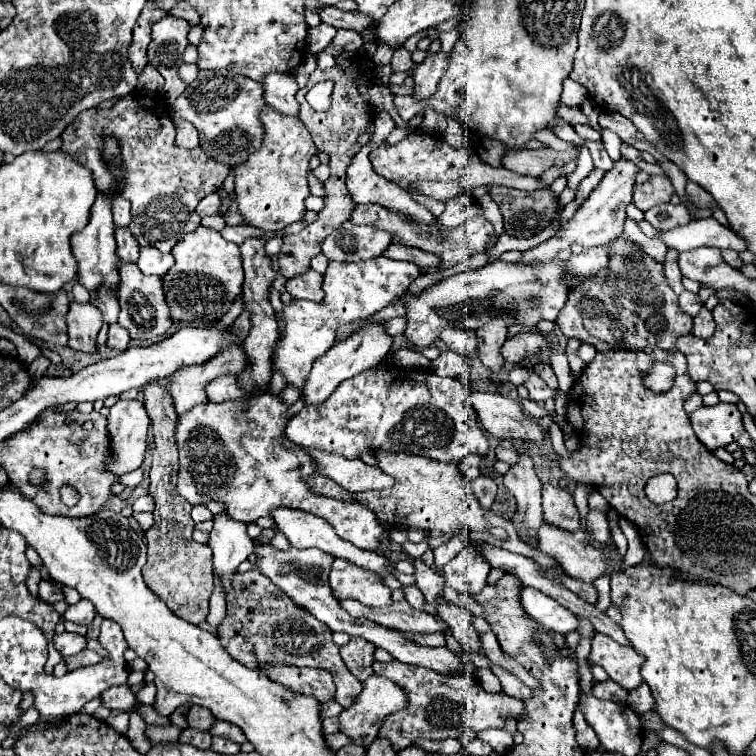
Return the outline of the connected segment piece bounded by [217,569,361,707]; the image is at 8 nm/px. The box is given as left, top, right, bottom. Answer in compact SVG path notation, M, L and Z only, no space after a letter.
M257 569L247 573L235 573L231 577L231 589L225 595L227 617L217 627L217 637L223 649L247 667L259 667L261 663L287 663L295 667L327 669L337 685L337 703L349 707L361 693L361 681L345 667L339 647L331 639L329 627L319 623L309 611L293 605L293 601L277 591L269 579Z

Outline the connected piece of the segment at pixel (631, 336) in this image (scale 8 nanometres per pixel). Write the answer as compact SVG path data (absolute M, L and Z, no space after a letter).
M617 237L617 241L609 245L609 267L605 267L603 271L599 271L589 279L583 279L579 285L569 289L567 303L559 311L555 323L559 325L565 337L577 337L579 341L593 343L597 349L601 349L603 345L619 345L619 343L633 349L641 349L647 345L673 349L677 337L689 335L693 327L693 319L679 309L677 295L667 285L667 279L663 275L663 265L625 237Z

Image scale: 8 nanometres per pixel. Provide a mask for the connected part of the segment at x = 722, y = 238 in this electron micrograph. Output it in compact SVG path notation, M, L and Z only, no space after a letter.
M701 219L691 221L683 227L675 227L671 231L663 231L661 235L663 243L671 249L689 251L695 247L717 247L717 249L735 249L735 251L747 251L747 243L743 243L743 237L737 235L731 227L723 227L717 219Z

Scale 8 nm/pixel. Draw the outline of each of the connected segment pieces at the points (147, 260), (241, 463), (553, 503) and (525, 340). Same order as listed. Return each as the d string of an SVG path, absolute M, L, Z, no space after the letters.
M143 247L139 253L137 267L143 275L159 275L163 277L173 267L173 255L163 255L155 247Z
M265 393L249 401L249 411L241 411L245 403L243 399L237 399L219 405L201 403L177 417L175 439L179 447L179 495L183 495L191 505L211 499L221 501L225 503L229 517L247 525L259 517L271 517L271 511L277 507L301 509L323 517L341 539L355 547L367 551L401 551L399 545L379 543L387 531L365 505L329 499L309 491L303 477L313 475L315 467L305 449L285 439L283 427L287 423L287 405L281 403L277 395Z
M543 485L543 519L565 531L577 531L581 525L573 495L555 485Z
M521 333L515 337L509 337L501 347L501 357L505 363L517 365L523 359L527 359L533 353L549 349L549 341L541 337L539 333Z

